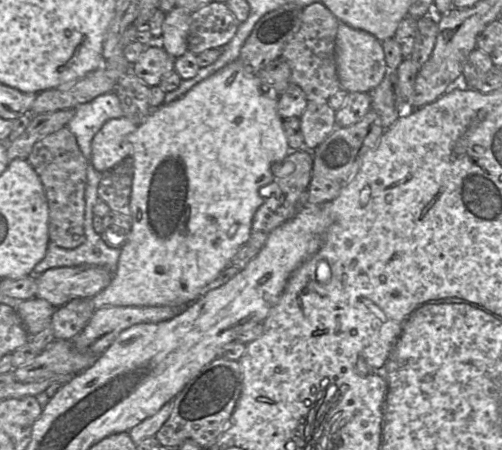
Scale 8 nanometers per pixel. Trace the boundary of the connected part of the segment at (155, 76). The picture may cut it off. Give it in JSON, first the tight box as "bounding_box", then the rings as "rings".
{"bounding_box":[132,41,175,87],"rings":[[[156,41],[156,45],[147,47],[132,64],[132,72],[153,87],[159,85],[165,75],[174,71],[175,59]]]}

